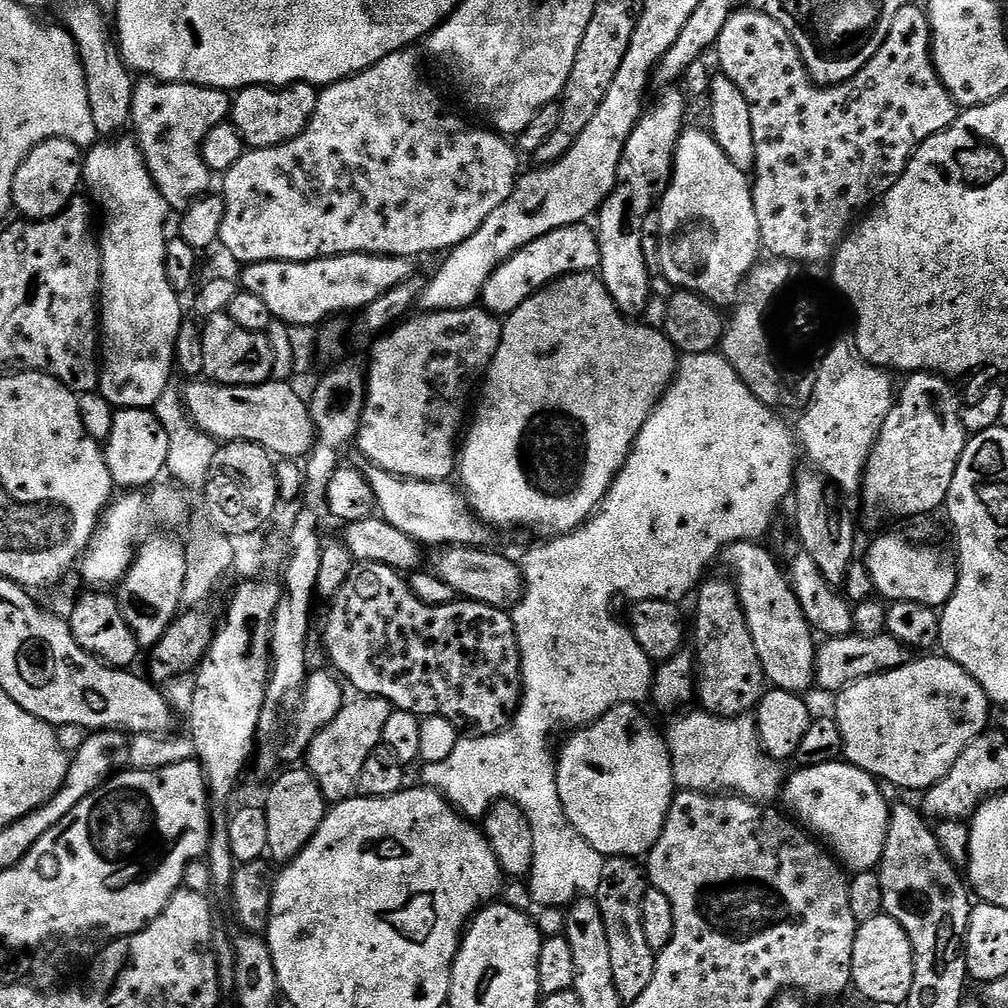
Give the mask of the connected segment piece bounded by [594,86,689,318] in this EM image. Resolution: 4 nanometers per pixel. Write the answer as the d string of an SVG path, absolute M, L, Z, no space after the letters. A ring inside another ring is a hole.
M676 86L665 87L661 92L664 93L657 98L656 105L653 108L651 105L634 126L634 130L622 150L614 190L605 198L604 205L600 207L594 220L594 231L600 251L600 267L598 269L600 281L606 286L606 290L618 306L618 310L629 318L643 317L648 307L648 301L654 296L652 276L648 273L648 256L644 253L644 223L648 220L648 211L651 208L653 211L657 207L660 197L664 195L672 180L674 150L681 132L686 127L684 115L688 112L687 102L689 103L689 101L686 99L685 93Z

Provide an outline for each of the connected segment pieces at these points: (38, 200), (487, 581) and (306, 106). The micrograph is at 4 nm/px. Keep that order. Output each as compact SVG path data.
M47 140L39 144L18 166L12 187L12 203L21 217L29 220L49 220L67 208L82 188L84 156L69 140Z
M462 544L441 547L439 550L433 551L436 553L432 556L430 571L438 578L442 578L442 582L446 582L446 586L450 586L450 590L454 590L457 597L473 600L486 606L511 610L524 597L524 573L521 572L520 565L515 559L507 560L502 553L487 552L488 550L484 546L465 546Z
M290 84L279 90L272 86L241 88L232 101L230 120L242 134L249 149L273 148L298 138L298 134L306 130L314 114L317 95L315 84Z

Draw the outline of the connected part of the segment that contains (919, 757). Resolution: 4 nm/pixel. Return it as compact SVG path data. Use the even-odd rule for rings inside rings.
M924 654L921 656L924 656L921 660L913 659L898 670L890 670L877 676L862 678L858 682L849 684L835 697L836 712L834 711L834 718L838 722L838 730L842 730L843 759L847 763L853 764L855 768L861 768L863 772L869 772L870 775L876 777L877 781L883 782L885 785L887 785L886 783L893 784L896 788L920 788L919 790L933 788L939 780L946 778L946 774L950 774L950 766L954 766L954 762L958 762L958 754L962 754L962 750L966 750L966 746L970 746L970 742L974 742L974 738L981 736L989 727L988 708L990 709L990 701L987 694L982 690L982 686L978 686L978 682L974 682L974 678L970 678L970 674L966 674L966 670L962 670L962 666L958 666L943 654Z

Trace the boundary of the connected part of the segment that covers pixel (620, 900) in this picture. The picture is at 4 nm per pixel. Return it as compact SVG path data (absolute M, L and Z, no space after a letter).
M609 856L602 866L602 882L594 893L600 907L602 922L606 922L606 942L610 942L610 970L620 999L631 1002L639 998L642 990L654 978L657 953L652 951L642 931L642 898L649 890L645 869L631 856Z

